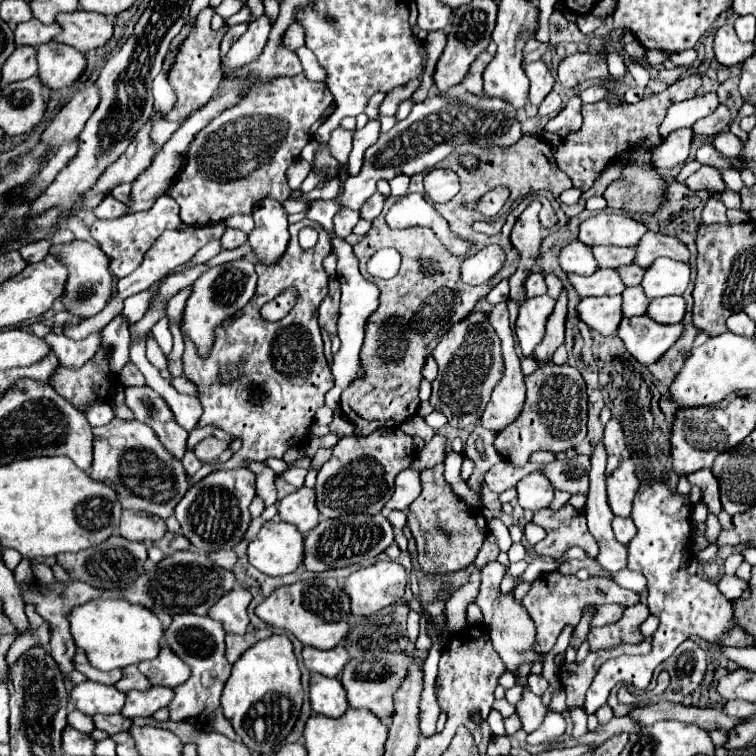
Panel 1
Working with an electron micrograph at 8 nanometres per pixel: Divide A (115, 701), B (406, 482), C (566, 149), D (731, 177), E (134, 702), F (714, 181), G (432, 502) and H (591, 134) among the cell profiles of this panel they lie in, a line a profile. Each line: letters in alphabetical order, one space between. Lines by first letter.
A
B
C H
D
E
F
G

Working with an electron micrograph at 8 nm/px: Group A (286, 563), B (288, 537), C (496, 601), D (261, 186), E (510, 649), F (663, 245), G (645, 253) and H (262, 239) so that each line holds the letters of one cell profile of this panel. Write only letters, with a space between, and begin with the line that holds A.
A B
C E
D
F G
H

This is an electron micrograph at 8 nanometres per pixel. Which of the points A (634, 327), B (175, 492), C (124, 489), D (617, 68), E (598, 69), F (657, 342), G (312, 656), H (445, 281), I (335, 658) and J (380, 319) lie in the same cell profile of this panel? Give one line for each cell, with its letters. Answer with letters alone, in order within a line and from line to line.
A F
B C
D
E
G I
H J

